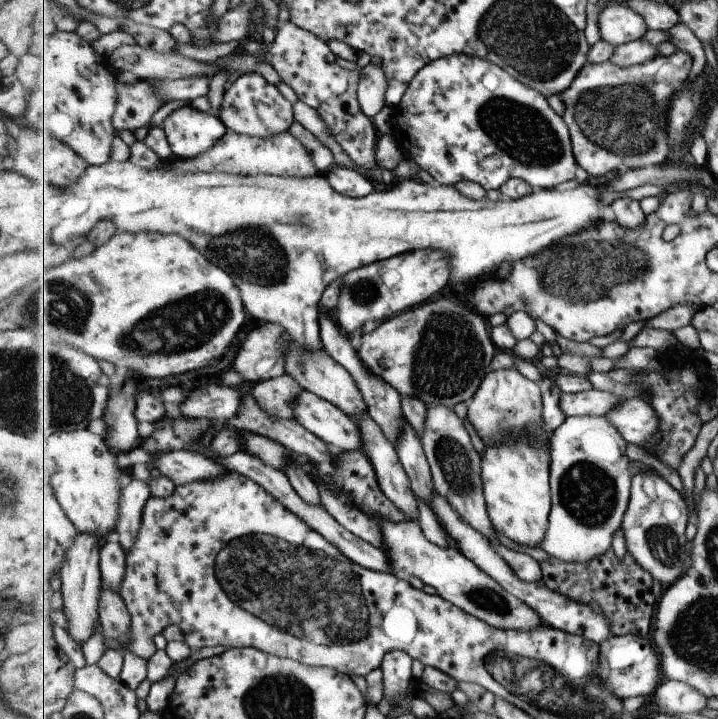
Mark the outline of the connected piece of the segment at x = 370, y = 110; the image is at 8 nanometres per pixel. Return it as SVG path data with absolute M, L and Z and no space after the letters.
M369 63L362 70L361 82L358 87L361 108L369 118L373 118L377 112L387 105L387 89L389 78L383 70L383 66Z

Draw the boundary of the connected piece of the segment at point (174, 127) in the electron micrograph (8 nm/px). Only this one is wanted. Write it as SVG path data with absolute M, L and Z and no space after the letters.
M187 103L165 118L162 130L175 156L182 160L207 152L229 131L215 112L202 112Z

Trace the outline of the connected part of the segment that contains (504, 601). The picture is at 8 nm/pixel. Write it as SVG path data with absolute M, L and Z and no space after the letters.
M369 514L369 518L375 518L381 524L383 540L387 544L389 564L393 568L393 573L398 577L407 581L411 577L419 578L423 583L434 586L436 593L445 600L497 628L535 630L544 624L543 618L539 617L531 606L527 606L517 596L509 594L501 584L481 570L462 552L457 552L453 547L443 548L433 544L417 522L411 522L411 520L391 522L373 514Z

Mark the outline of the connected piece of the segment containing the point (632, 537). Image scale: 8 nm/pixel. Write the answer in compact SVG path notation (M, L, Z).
M641 472L633 477L632 496L622 523L627 548L637 564L653 573L653 578L661 580L666 587L685 576L693 564L692 545L685 536L689 515L681 492L677 492L661 476L655 472Z

